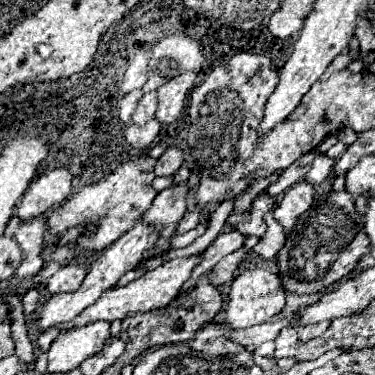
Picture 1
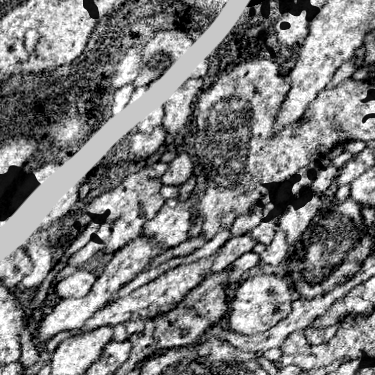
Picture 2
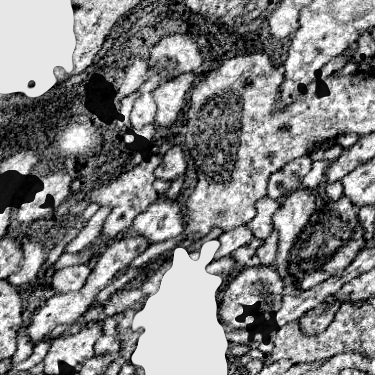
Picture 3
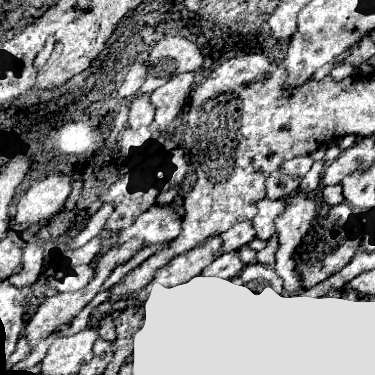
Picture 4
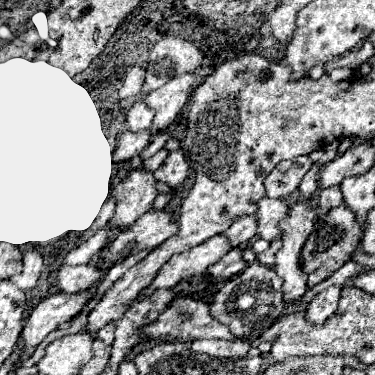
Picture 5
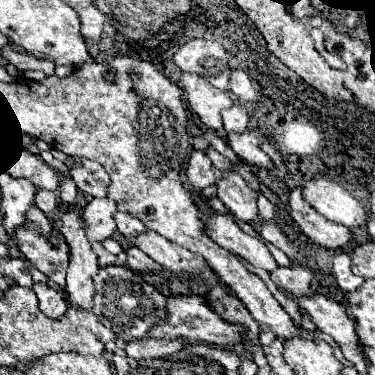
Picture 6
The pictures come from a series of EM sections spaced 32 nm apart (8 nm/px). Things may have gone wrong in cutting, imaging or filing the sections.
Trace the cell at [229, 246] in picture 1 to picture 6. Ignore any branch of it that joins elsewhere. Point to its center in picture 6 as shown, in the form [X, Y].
[127, 224]

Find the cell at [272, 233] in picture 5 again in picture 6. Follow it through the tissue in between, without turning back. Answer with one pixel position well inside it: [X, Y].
[98, 224]

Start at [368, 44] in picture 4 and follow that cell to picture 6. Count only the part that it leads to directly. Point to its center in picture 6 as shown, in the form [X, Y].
[23, 63]

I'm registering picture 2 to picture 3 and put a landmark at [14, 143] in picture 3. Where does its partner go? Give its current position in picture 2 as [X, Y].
[6, 136]

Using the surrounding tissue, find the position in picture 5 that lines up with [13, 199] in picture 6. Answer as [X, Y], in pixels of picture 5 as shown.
[361, 199]

